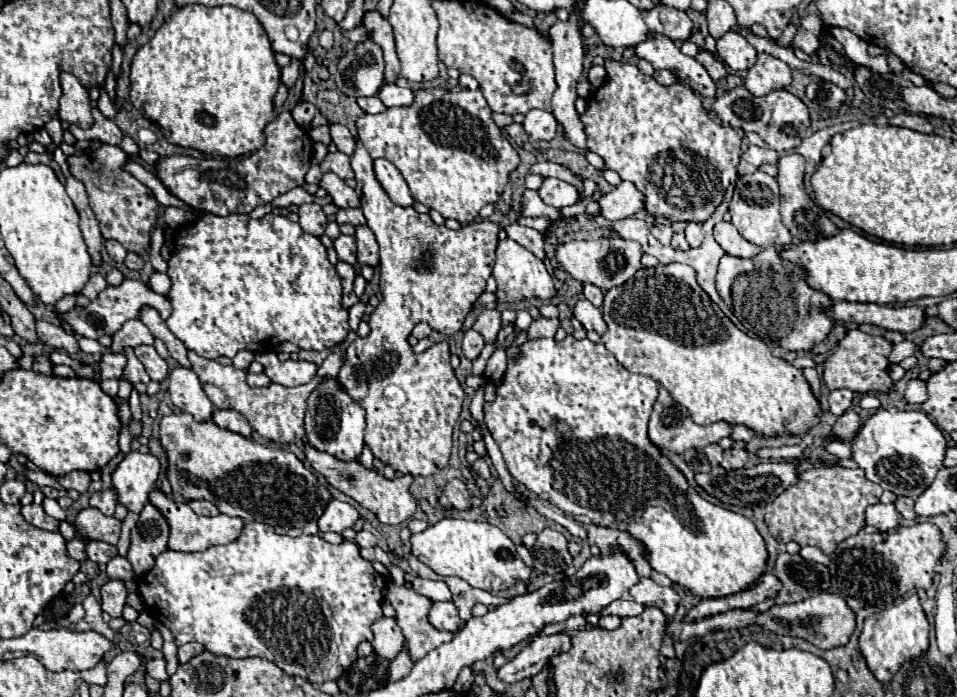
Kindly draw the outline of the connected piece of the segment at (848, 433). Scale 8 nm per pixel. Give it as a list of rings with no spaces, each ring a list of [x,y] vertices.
[[[850,408],[848,412],[844,412],[838,420],[836,420],[836,424],[834,424],[834,428],[832,428],[832,436],[836,436],[836,438],[840,438],[840,440],[852,440],[854,436],[856,436],[856,432],[858,432],[858,428],[860,428],[860,416]]]

